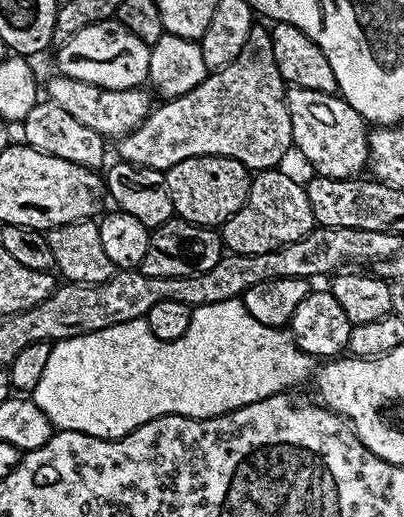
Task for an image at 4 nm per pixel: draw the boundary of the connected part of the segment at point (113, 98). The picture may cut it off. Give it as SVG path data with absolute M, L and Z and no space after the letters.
M63 75L55 76L48 81L47 100L58 104L63 110L78 119L82 125L100 133L105 139L111 139L111 137L119 139L130 131L134 131L154 108L153 94L144 87L139 89L103 89L102 87L94 87L94 83L82 83L82 79L70 79Z

